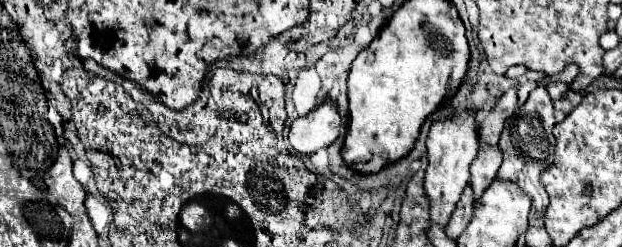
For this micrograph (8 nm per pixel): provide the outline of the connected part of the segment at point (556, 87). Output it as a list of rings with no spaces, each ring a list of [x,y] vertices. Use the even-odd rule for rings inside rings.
[[[545,82],[543,86],[553,100],[561,100],[567,94],[567,84],[563,84],[563,82]]]

